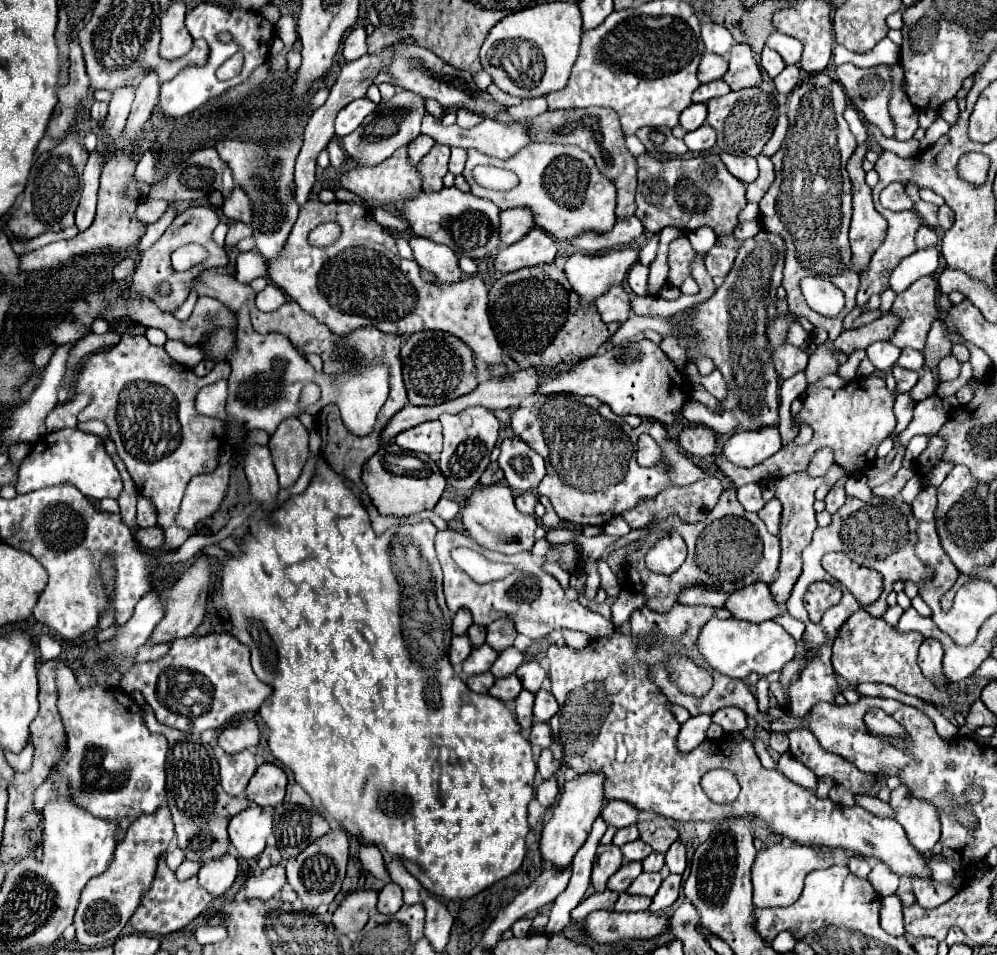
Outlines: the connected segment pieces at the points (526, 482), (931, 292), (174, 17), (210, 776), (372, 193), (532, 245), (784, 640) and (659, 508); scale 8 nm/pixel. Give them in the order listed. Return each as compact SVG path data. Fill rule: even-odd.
M510 437L502 441L498 465L504 471L510 489L516 491L536 489L546 473L544 459L534 453L520 437Z
M922 277L895 299L891 313L900 317L902 325L890 339L894 345L902 349L912 347L916 351L924 349L926 333L940 315L936 307L936 287L936 279Z
M182 1L172 3L166 13L160 17L160 33L162 33L162 43L160 43L160 57L166 61L184 57L190 47L192 47L192 35L188 33L186 25L186 5Z
M148 705L142 707L142 715L146 721L146 727L150 731L160 731L168 739L168 745L170 745L168 749L168 807L172 811L172 821L176 825L178 847L184 851L186 859L198 861L200 865L208 863L210 859L218 859L226 855L230 847L228 831L226 831L230 817L248 809L250 801L232 797L220 787L218 761L212 755L212 747L204 745L200 737L160 725Z
M400 147L400 151L394 151L392 157L388 157L384 163L376 167L348 169L340 177L340 185L350 193L358 195L360 199L364 199L370 205L370 209L376 209L376 205L390 205L398 213L400 213L400 207L404 207L404 199L408 199L408 195L416 195L416 191L422 191L420 173L408 161L408 147Z
M536 227L522 241L518 241L510 247L502 247L500 253L496 255L494 265L498 271L510 273L510 271L518 271L522 267L552 263L554 257L556 257L556 243L552 241L552 237L546 231Z
M712 617L698 635L696 641L698 651L702 653L704 661L718 673L746 679L750 673L768 675L772 671L782 671L782 667L794 659L796 641L774 621L764 623L748 623L738 619L718 619Z
M706 477L706 479L700 479L700 481L692 483L692 485L688 485L688 487L670 487L666 491L658 493L654 499L646 499L646 501L638 503L630 511L622 513L622 517L628 521L628 525L632 529L648 527L650 523L666 519L668 515L676 515L684 523L698 523L698 521L704 521L706 515L716 507L718 497L722 495L722 491L724 491L724 487L722 487L722 483L716 477Z

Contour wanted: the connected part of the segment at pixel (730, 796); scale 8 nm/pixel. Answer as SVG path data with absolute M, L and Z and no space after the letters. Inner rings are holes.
M714 769L702 777L702 789L714 803L734 803L738 797L738 781L730 771Z

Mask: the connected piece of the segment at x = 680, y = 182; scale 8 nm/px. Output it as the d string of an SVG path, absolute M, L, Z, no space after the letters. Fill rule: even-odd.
M650 155L636 157L638 161L638 191L636 191L636 217L642 221L646 231L658 233L664 227L672 225L684 231L694 231L698 227L710 227L718 237L732 233L738 223L738 213L746 205L746 185L740 183L726 171L726 165L718 155L698 155L698 157L678 157L668 161L658 161Z

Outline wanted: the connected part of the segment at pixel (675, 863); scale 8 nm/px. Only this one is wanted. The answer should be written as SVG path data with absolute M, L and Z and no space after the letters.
M674 841L666 853L666 865L670 873L684 873L686 869L686 849L680 841Z

